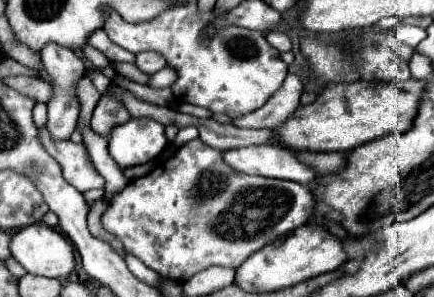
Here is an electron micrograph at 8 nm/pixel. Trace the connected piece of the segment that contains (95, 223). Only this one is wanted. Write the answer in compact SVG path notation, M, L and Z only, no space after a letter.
M97 200L93 203L87 216L88 229L91 230L93 236L97 236L97 238L101 238L101 240L107 240L119 254L123 254L123 244L115 238L115 234L107 232L101 223L101 216L107 207L108 203L105 200Z

